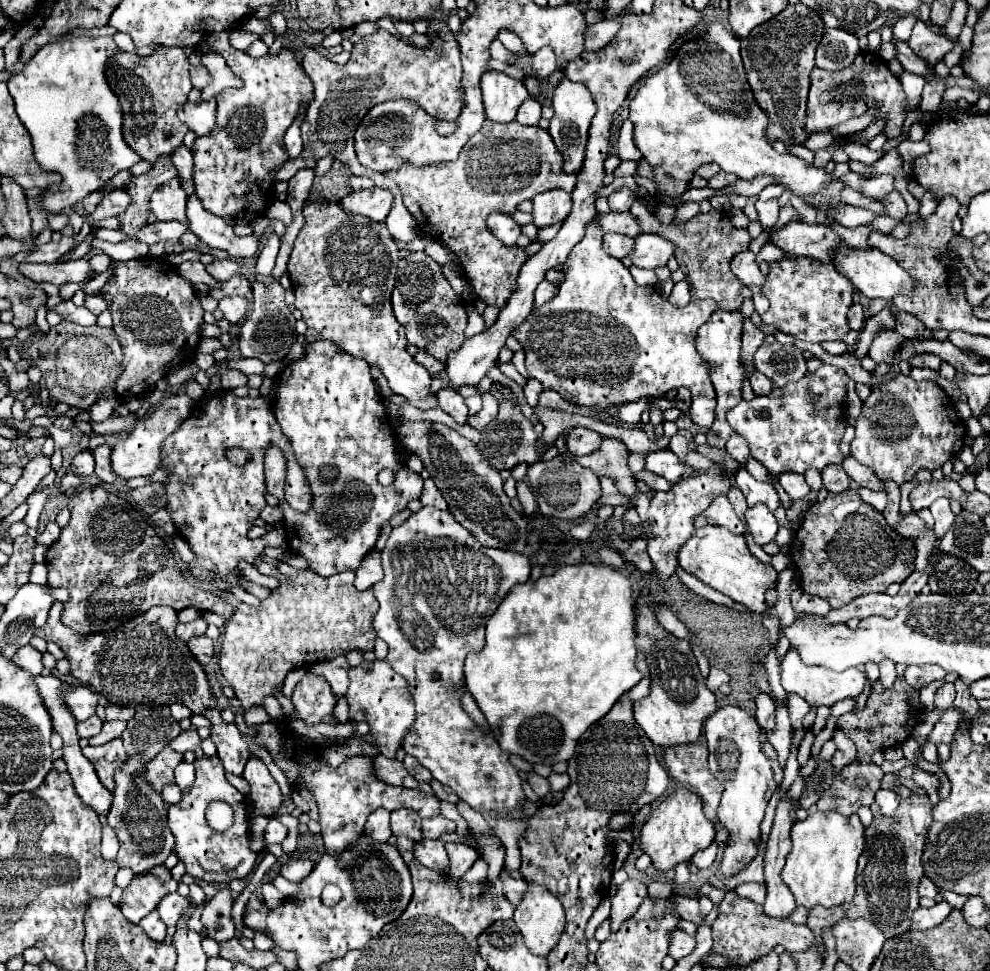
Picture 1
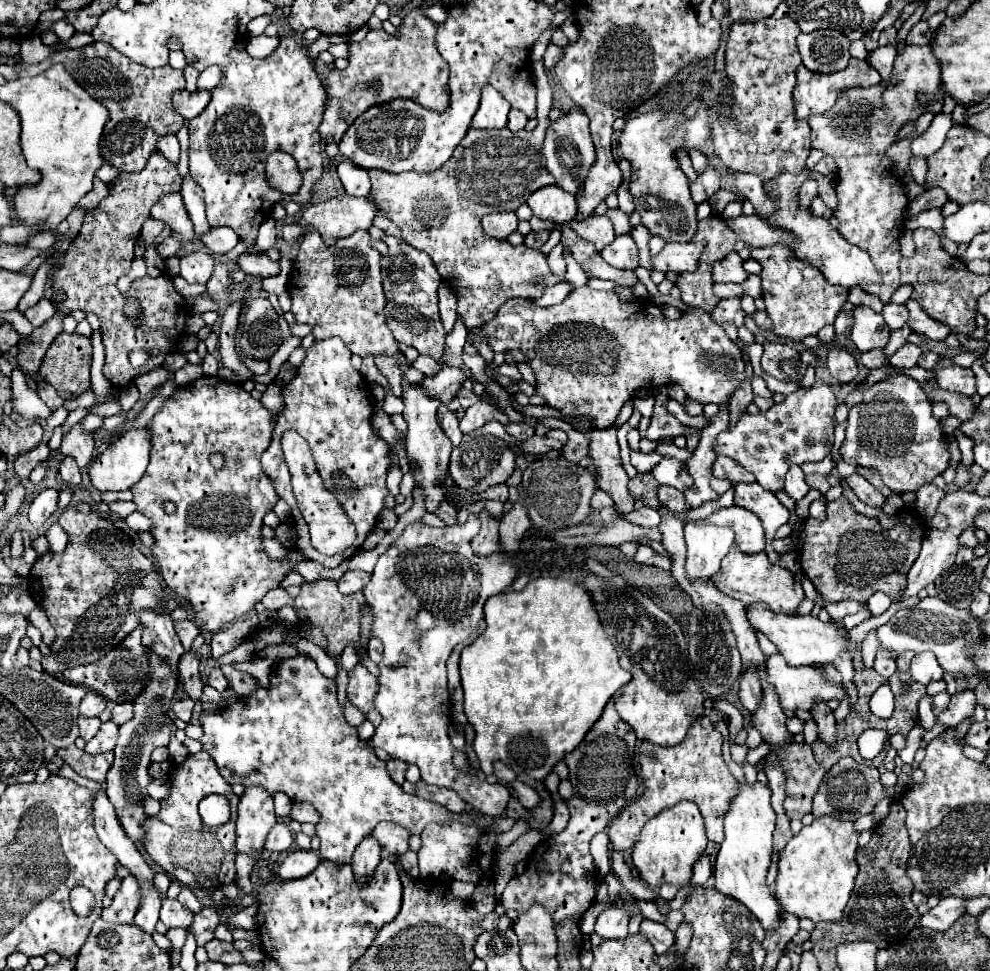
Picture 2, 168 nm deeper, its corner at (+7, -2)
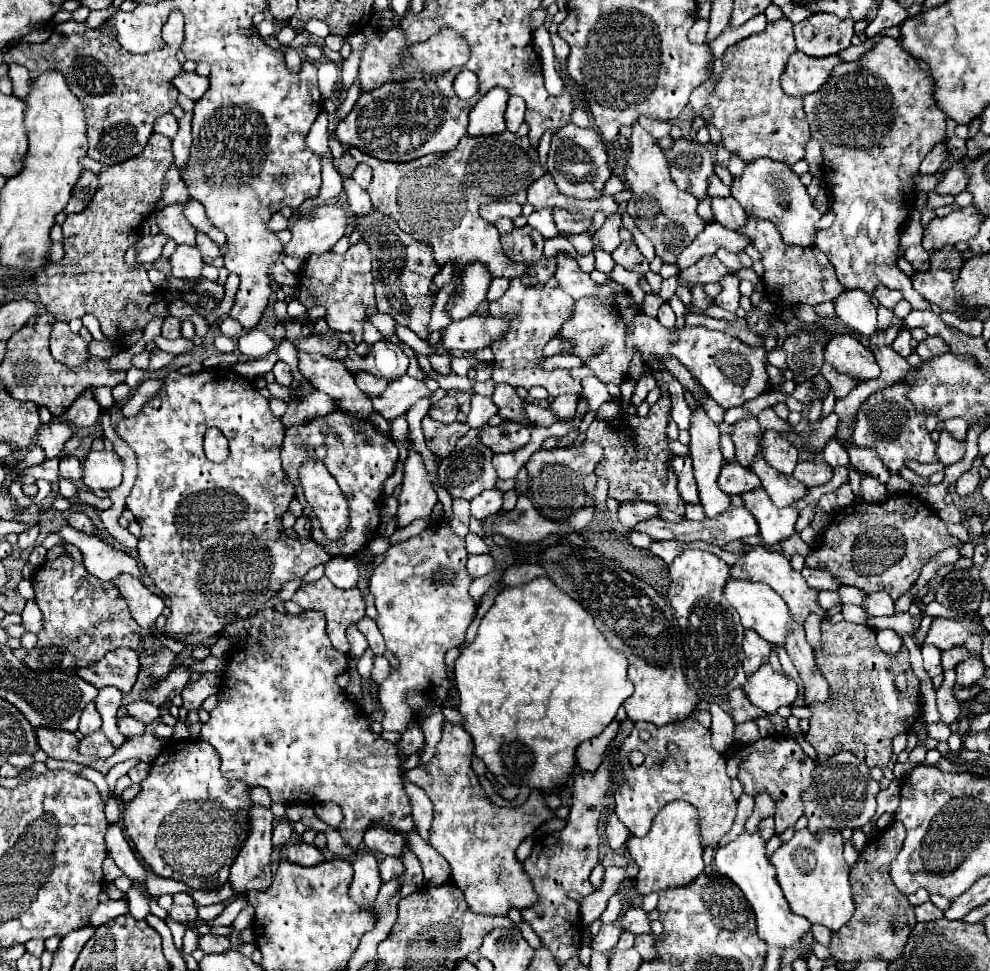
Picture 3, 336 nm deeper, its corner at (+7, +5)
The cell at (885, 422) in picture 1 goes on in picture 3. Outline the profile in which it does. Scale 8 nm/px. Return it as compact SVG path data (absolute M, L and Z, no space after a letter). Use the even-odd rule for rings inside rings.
M895 382L883 390L873 392L857 412L857 426L855 434L851 436L851 444L859 448L871 448L879 454L883 464L891 474L899 474L905 468L907 460L915 460L919 464L935 464L939 458L935 456L937 442L931 440L929 430L925 428L925 416L919 416L907 400L909 384Z

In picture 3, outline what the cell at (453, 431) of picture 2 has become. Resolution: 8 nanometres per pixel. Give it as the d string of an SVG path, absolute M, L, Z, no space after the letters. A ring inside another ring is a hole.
M431 416L423 418L423 434L425 440L429 440L431 448L443 458L449 456L455 448L455 442L469 430L467 424L463 422L451 422L451 424L443 424Z

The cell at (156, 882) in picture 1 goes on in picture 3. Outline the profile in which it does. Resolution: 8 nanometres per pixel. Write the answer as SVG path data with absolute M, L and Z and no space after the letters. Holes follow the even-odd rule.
M119 898L119 900L105 900L99 904L99 908L89 916L91 926L101 926L107 924L109 920L113 920L115 916L127 914L129 912L129 904L127 898Z

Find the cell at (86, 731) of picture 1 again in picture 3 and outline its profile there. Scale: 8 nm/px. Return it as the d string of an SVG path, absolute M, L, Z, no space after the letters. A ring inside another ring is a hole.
M87 704L87 708L85 708L83 714L81 714L79 732L81 732L83 736L87 736L87 734L93 734L93 732L99 730L99 728L101 728L101 716L99 716L99 712L95 710L93 704Z

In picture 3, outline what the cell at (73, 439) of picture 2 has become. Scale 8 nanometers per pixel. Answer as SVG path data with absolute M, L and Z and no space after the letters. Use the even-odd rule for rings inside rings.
M87 390L75 400L75 404L71 404L71 408L61 416L61 420L65 420L77 432L81 432L91 428L97 422L99 414L101 414L101 406L93 400L91 390Z

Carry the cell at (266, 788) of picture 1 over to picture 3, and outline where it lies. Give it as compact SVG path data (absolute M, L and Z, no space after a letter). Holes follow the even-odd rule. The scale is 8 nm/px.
M251 804L251 808L247 810L249 812L249 836L247 840L243 842L233 866L231 866L231 884L233 884L233 890L237 894L245 894L249 890L267 890L271 886L271 830L273 830L273 812L271 808L263 806L263 804Z

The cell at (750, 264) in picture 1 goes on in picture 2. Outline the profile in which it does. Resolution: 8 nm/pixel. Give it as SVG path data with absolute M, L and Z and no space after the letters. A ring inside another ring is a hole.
M729 253L727 259L713 265L713 283L743 283L749 273L743 269L743 259L737 253Z

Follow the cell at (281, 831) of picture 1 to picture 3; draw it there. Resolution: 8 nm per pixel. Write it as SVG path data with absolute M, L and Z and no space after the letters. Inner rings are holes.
M279 822L279 824L273 828L273 844L275 844L275 846L287 844L287 840L291 838L291 834L293 834L293 828L291 828L287 822Z

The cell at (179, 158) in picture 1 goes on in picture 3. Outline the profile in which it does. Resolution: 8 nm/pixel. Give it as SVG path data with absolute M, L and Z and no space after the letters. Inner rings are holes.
M165 114L165 116L159 116L155 120L155 132L157 134L163 134L163 136L173 140L177 130L179 130L179 124L177 124L177 118L173 114Z

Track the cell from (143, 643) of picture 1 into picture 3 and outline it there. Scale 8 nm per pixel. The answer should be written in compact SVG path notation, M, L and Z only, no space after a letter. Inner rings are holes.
M117 648L109 652L103 660L97 664L91 664L87 668L77 668L77 676L83 678L85 682L95 684L95 688L105 688L105 686L115 686L123 694L127 694L139 674L139 660L137 652L131 648Z

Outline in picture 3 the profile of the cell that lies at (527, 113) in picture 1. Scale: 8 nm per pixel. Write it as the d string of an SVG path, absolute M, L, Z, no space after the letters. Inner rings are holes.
M511 96L507 102L507 112L505 112L505 122L507 122L507 130L517 132L521 122L523 122L523 114L525 114L525 104L523 98L519 96Z

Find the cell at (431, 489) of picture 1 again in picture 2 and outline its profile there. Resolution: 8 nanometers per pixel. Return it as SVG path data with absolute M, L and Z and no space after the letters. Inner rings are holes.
M443 503L439 509L437 509L437 513L435 513L441 521L445 521L447 525L455 525L457 523L457 509L453 507L453 505L449 505L449 503Z

